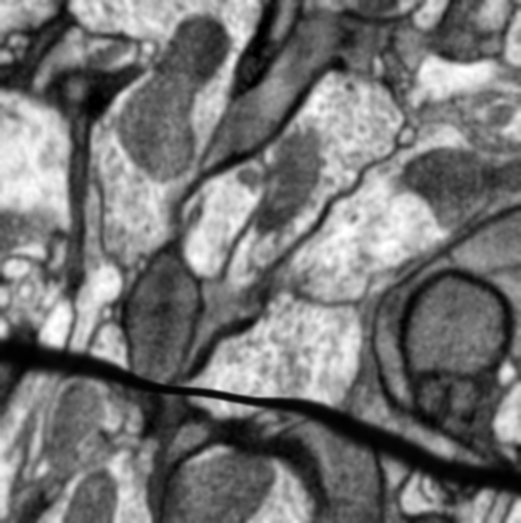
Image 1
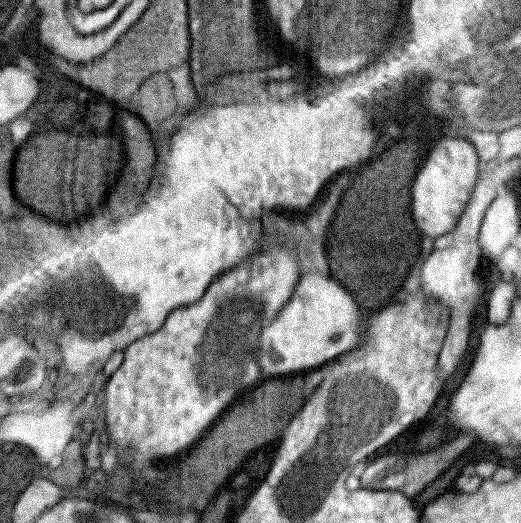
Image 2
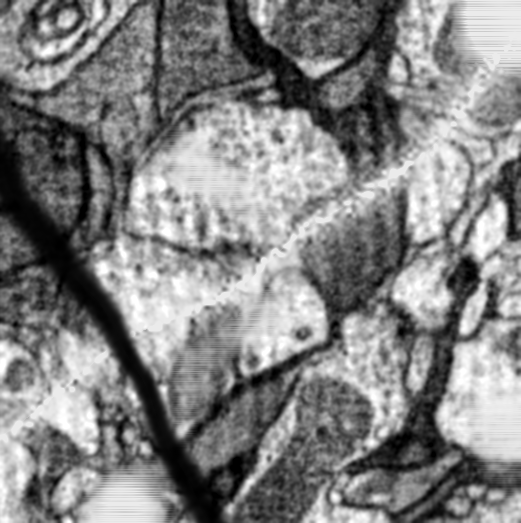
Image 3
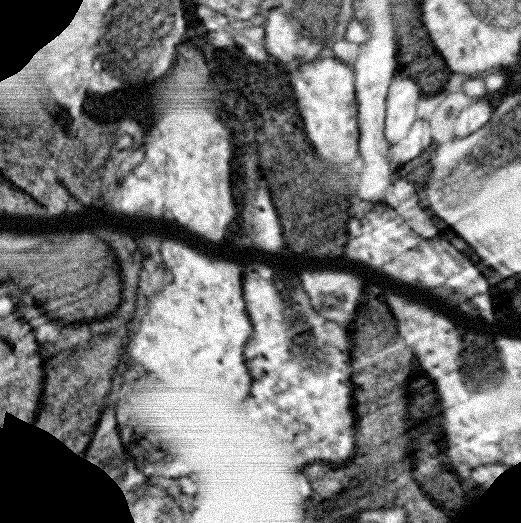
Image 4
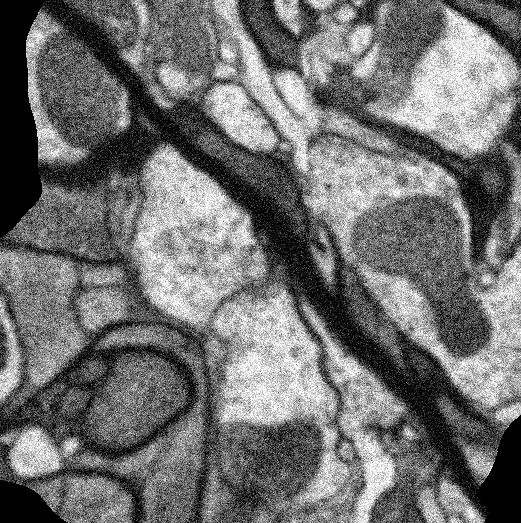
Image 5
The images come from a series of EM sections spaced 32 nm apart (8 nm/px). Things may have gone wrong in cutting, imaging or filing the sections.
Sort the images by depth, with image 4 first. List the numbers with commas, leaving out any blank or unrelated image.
4, 5, 1, 2, 3

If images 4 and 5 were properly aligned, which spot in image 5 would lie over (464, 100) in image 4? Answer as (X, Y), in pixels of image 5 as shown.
(343, 27)

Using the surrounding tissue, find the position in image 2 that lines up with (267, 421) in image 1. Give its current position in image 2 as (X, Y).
(279, 87)

